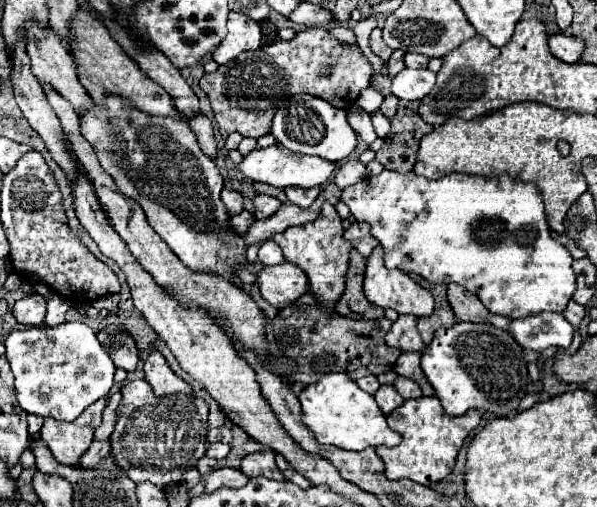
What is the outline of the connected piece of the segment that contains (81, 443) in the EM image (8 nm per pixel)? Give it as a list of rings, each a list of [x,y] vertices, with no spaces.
[[[109,399],[93,403],[79,419],[65,423],[47,417],[39,437],[49,445],[53,457],[67,467],[79,467],[79,459],[89,449],[93,441],[93,431],[101,425],[101,413],[107,407]]]

